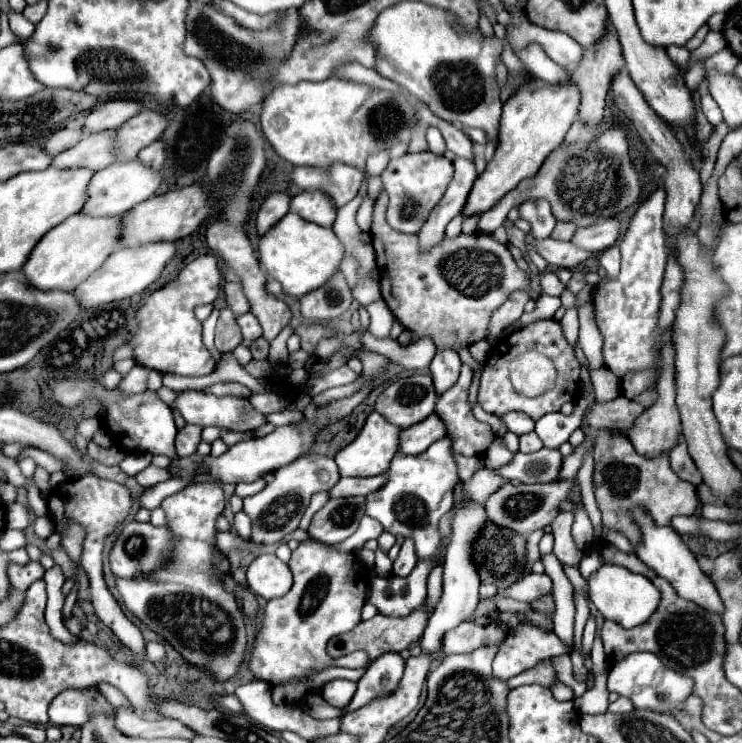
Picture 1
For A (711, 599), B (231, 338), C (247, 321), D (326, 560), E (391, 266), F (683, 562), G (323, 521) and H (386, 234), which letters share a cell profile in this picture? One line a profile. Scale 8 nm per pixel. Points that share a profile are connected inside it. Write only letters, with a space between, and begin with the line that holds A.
A F
B
C
D
E H
G

